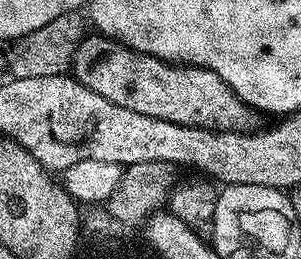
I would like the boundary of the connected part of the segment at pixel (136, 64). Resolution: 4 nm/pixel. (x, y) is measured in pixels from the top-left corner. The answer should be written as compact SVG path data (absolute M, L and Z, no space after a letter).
M86 36L73 57L71 74L78 82L91 88L91 92L99 92L99 96L111 100L111 104L119 104L119 108L131 108L131 112L143 112L143 116L155 116L159 120L171 120L171 124L223 132L245 132L252 127L249 125L255 115L253 106L246 103L219 75L206 66L182 66L156 54L139 54L112 38Z

